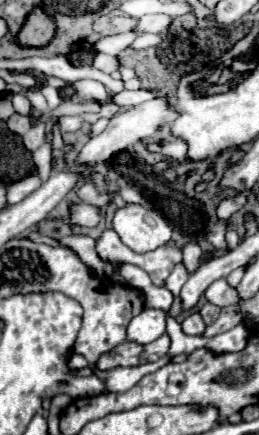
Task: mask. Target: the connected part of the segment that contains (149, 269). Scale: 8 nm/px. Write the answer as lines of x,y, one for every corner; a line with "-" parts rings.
108,230
106,234
108,234
108,246
118,246
118,248
122,246
122,260
124,262
136,262
142,270
149,274
152,283
157,286
163,286
170,272
172,272
172,268
182,262
182,248
178,244
162,246
156,252
136,254
128,246
124,246
112,230

